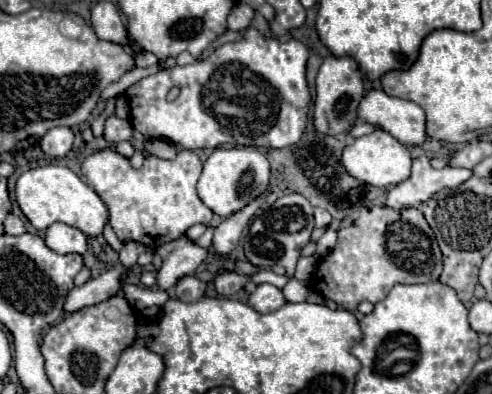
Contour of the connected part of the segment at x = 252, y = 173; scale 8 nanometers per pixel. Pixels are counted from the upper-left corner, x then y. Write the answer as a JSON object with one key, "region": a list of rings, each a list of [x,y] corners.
{"region":[[[254,146],[242,148],[216,148],[204,162],[202,176],[198,180],[200,200],[218,216],[230,216],[242,210],[248,202],[256,200],[268,190],[270,184],[270,164],[268,158]]]}

